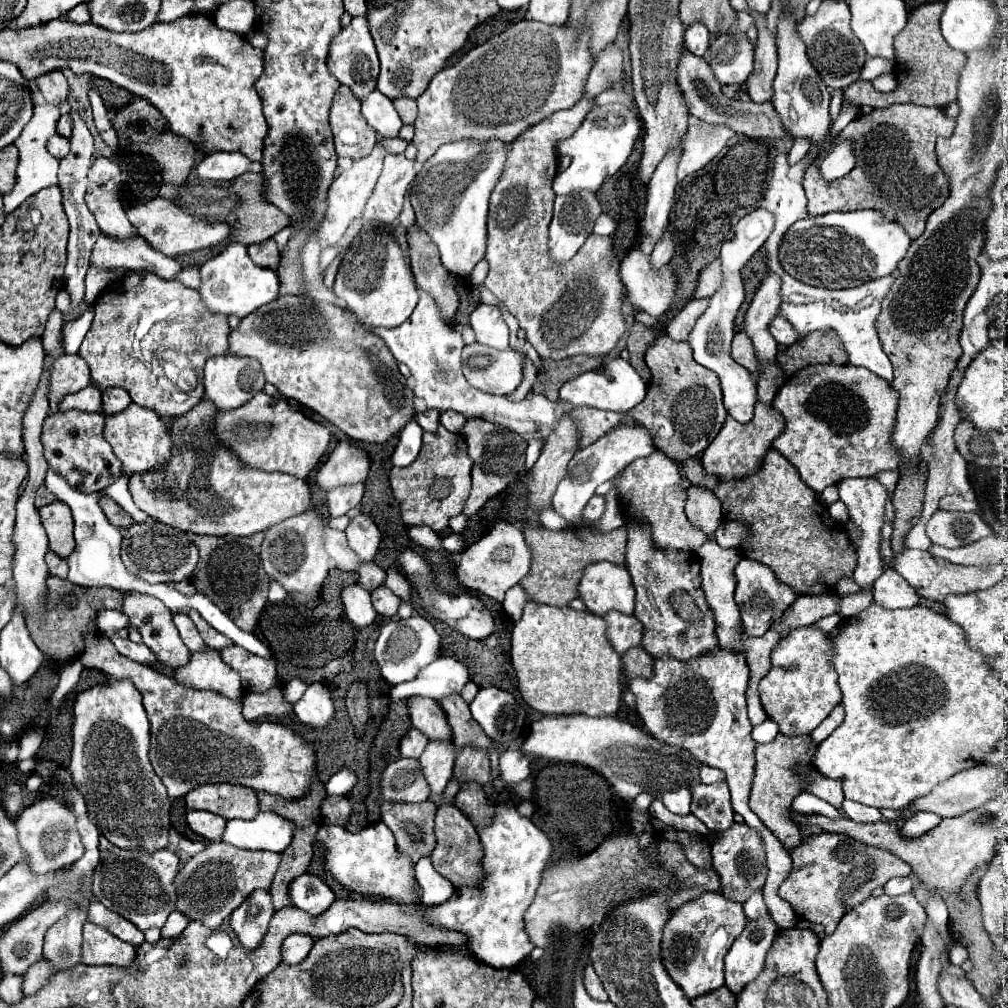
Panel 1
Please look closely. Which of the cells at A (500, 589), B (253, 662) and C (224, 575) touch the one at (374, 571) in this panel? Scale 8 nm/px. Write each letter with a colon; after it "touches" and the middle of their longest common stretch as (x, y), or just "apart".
A: apart
B: apart
C: apart

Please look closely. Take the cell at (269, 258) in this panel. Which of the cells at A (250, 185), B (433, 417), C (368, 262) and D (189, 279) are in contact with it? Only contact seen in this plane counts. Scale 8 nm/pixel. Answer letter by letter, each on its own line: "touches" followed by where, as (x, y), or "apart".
A: touches (260, 242)
B: apart
C: apart
D: apart

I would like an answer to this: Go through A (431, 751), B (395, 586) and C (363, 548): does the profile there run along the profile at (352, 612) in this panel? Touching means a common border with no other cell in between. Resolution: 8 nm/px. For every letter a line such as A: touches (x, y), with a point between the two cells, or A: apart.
A: apart
B: apart
C: apart

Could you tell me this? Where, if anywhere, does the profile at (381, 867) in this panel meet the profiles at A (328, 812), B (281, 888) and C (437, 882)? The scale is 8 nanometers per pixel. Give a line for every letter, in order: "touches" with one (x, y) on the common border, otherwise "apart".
A: touches (333, 824)
B: touches (317, 833)
C: touches (418, 883)

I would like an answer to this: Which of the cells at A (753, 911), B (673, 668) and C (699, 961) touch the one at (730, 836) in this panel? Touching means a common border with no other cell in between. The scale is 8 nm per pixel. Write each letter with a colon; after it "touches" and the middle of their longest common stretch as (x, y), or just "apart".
A: touches (752, 893)
B: touches (763, 850)
C: touches (729, 899)

